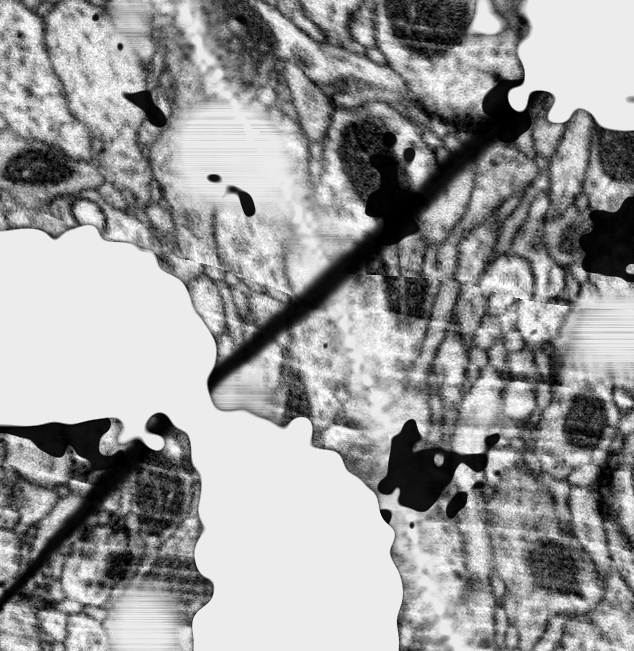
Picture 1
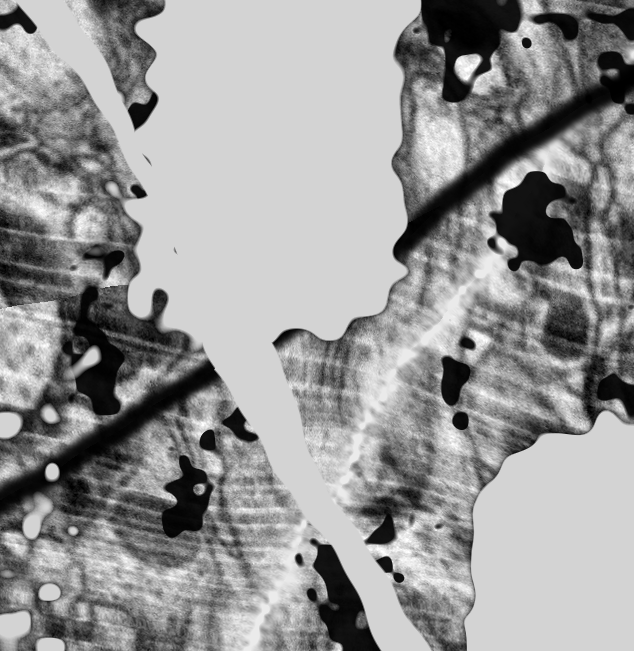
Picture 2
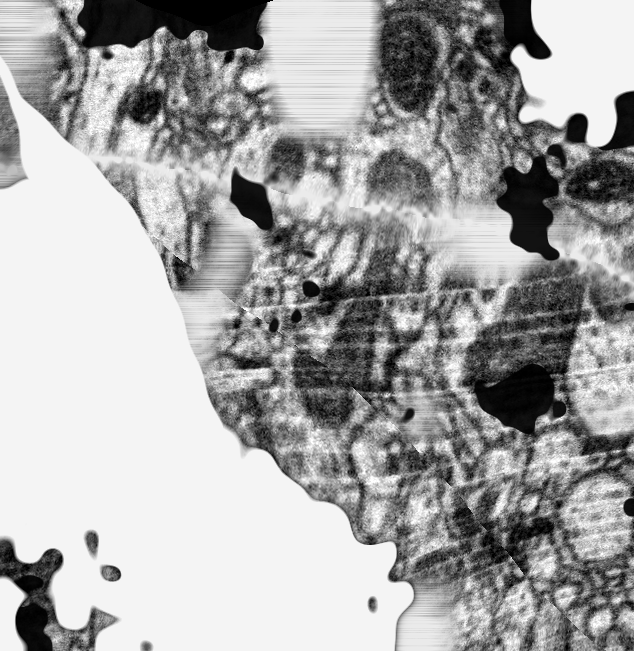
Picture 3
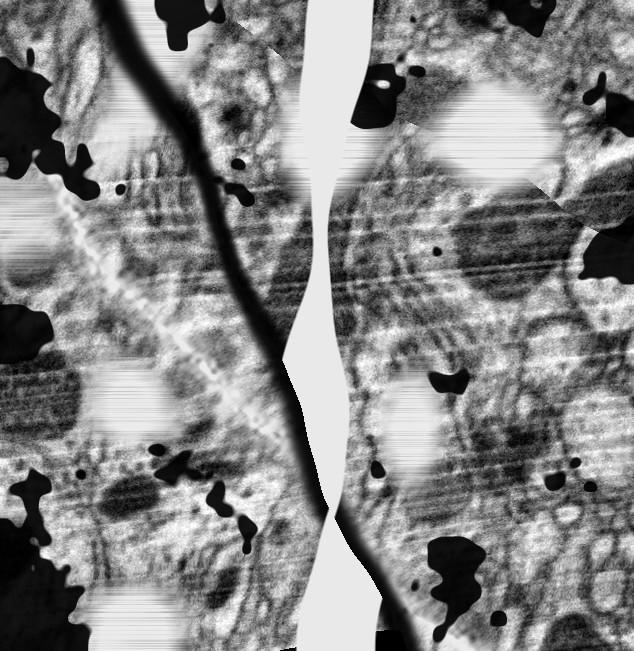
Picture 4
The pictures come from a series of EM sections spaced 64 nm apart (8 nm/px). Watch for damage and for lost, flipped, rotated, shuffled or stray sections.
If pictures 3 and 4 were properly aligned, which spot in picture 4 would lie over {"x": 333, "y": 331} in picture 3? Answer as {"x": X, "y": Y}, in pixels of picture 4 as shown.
{"x": 299, "y": 219}

